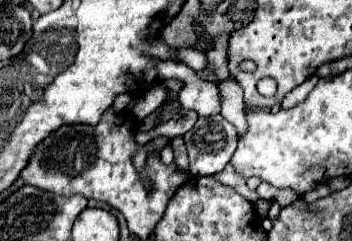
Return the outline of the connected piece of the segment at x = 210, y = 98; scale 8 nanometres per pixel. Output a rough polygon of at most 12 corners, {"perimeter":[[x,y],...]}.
{"perimeter":[[158,61],[162,77],[184,83],[178,101],[200,117],[220,111],[216,83],[200,79],[188,65]]}

